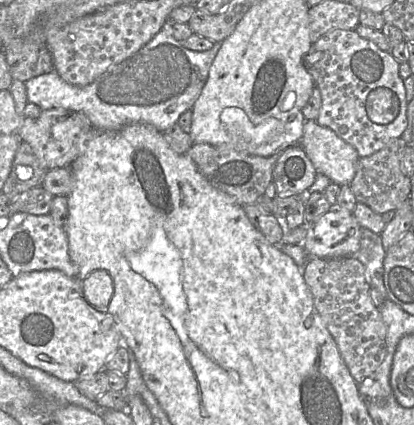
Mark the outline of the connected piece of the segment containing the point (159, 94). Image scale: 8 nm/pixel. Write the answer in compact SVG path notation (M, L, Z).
M168 19L162 29L138 52L121 63L111 66L89 85L81 87L67 83L55 70L27 80L24 84L28 102L36 104L42 111L64 109L81 112L89 118L93 129L100 132L117 132L128 125L142 123L164 133L184 112L192 110L222 44L216 43L205 52L191 51L173 37L171 22Z

